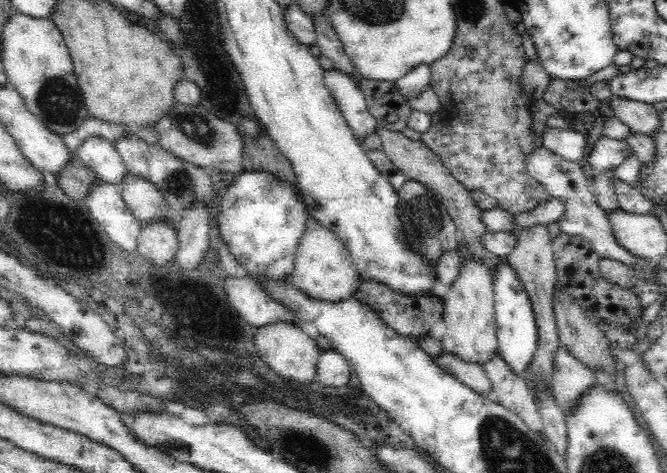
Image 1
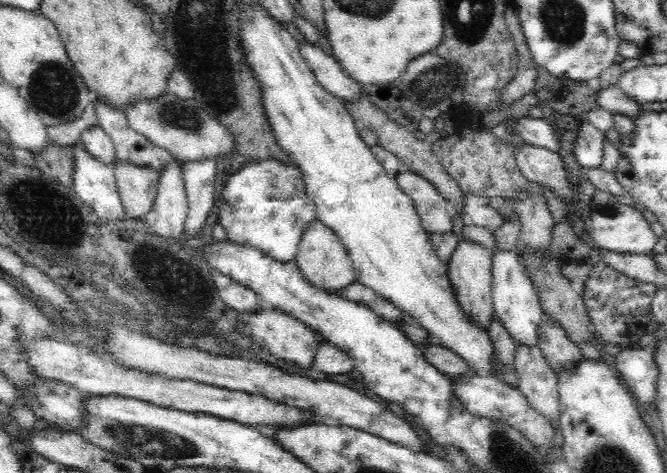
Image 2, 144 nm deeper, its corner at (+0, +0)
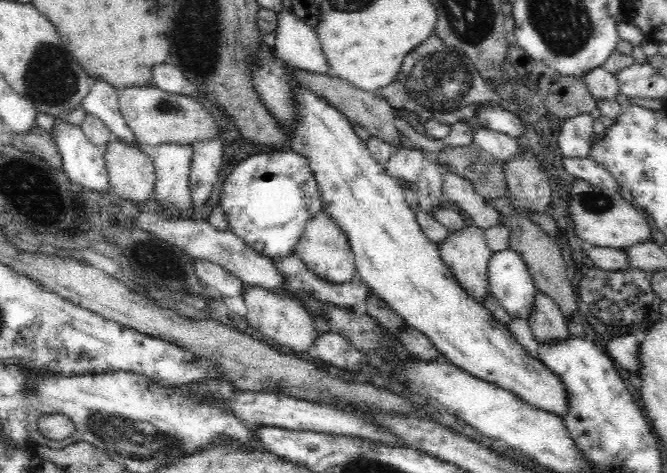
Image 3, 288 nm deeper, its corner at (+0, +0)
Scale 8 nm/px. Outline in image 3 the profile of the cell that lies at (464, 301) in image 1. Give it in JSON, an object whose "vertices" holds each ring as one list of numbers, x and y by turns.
{"vertices":[[468,218,466,228,460,232,450,232,442,244,438,244,438,252,442,256,444,266,454,274,454,278,460,282,460,288,472,296,476,302,484,304,484,298,488,296,488,262,492,258,492,252,486,244,486,232,476,228,476,224]]}

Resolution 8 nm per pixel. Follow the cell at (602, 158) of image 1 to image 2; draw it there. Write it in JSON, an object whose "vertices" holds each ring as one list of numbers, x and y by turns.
{"vertices":[[588,118,582,120,578,136,574,140,574,158,582,168,600,168,604,160,606,132,594,128]]}

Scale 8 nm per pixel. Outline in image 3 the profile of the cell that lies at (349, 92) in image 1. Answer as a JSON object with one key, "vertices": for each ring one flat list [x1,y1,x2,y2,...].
{"vertices":[[286,10,278,12,274,48,278,56,286,64,292,64,296,70,300,68,310,74,332,76,316,30,306,26,304,20,300,20,296,14,290,14]]}

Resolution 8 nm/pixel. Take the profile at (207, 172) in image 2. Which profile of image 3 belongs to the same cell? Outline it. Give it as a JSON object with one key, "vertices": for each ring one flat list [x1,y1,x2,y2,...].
{"vertices":[[220,138,198,142,192,148,194,150,192,150,192,164,188,172,188,184,192,192,192,202,196,210,200,210,208,202,210,192,214,192,214,184,222,168,224,148]]}

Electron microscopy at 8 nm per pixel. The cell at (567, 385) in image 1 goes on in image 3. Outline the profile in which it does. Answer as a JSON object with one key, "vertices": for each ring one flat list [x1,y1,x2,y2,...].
{"vertices":[[538,290,528,324,538,342,564,342,570,336,568,320,562,310,552,302,552,298]]}

